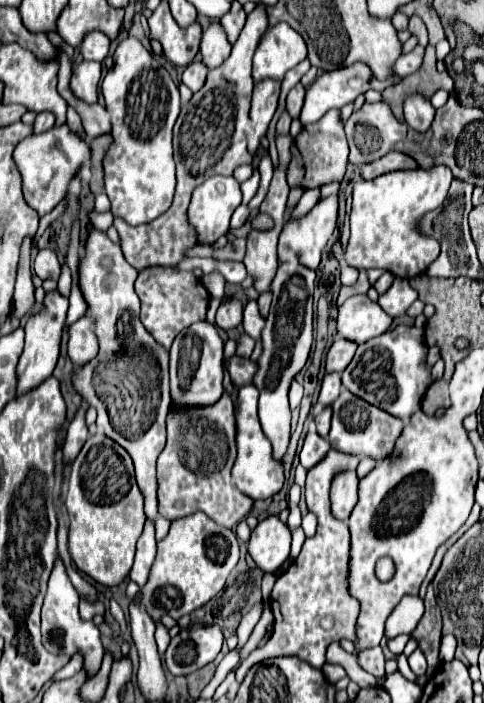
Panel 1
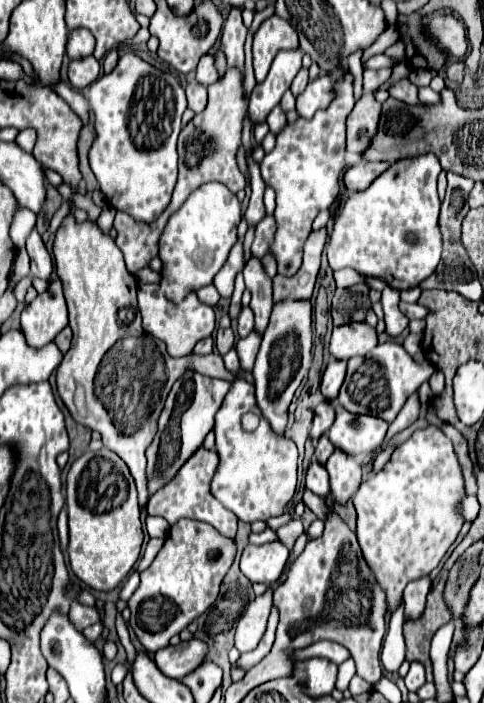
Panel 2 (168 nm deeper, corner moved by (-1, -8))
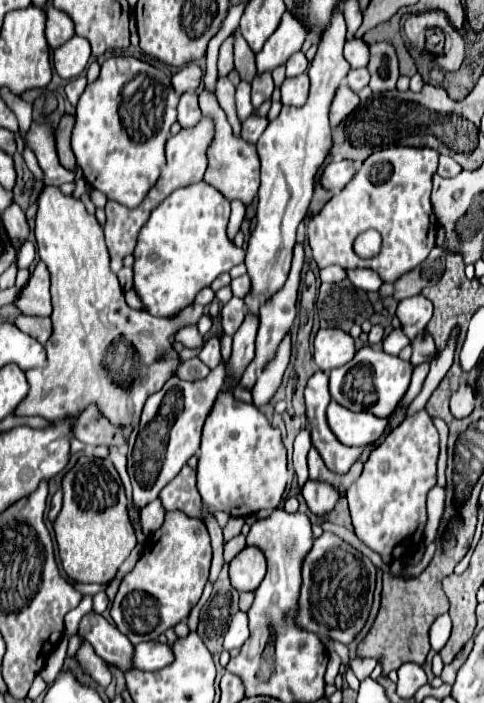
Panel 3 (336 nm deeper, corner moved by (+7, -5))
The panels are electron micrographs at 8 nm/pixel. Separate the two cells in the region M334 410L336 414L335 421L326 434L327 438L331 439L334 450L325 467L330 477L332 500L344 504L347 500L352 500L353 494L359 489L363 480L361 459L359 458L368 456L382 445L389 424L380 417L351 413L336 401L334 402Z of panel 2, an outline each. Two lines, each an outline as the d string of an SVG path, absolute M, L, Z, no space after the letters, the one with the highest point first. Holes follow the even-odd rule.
M334 402L335 421L326 434L334 448L356 458L366 457L384 441L389 424L380 417L354 414Z
M334 448L325 465L330 477L332 500L339 504L352 500L353 494L359 489L363 480L360 461L361 459Z

